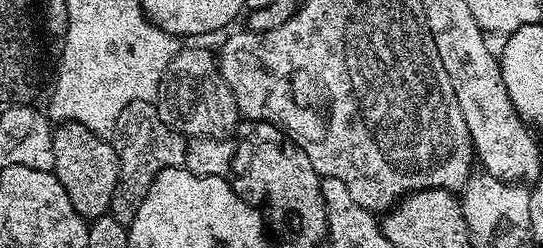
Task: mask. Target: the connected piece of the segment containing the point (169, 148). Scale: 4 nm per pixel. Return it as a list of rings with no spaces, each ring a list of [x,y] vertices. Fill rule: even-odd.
[[[139,99],[122,109],[116,122],[114,146],[120,158],[120,168],[110,213],[118,222],[127,225],[132,223],[138,214],[138,205],[146,201],[146,193],[150,193],[154,177],[158,177],[162,169],[184,166],[188,145],[185,136],[170,129],[170,125],[166,125],[158,117],[155,102]]]

